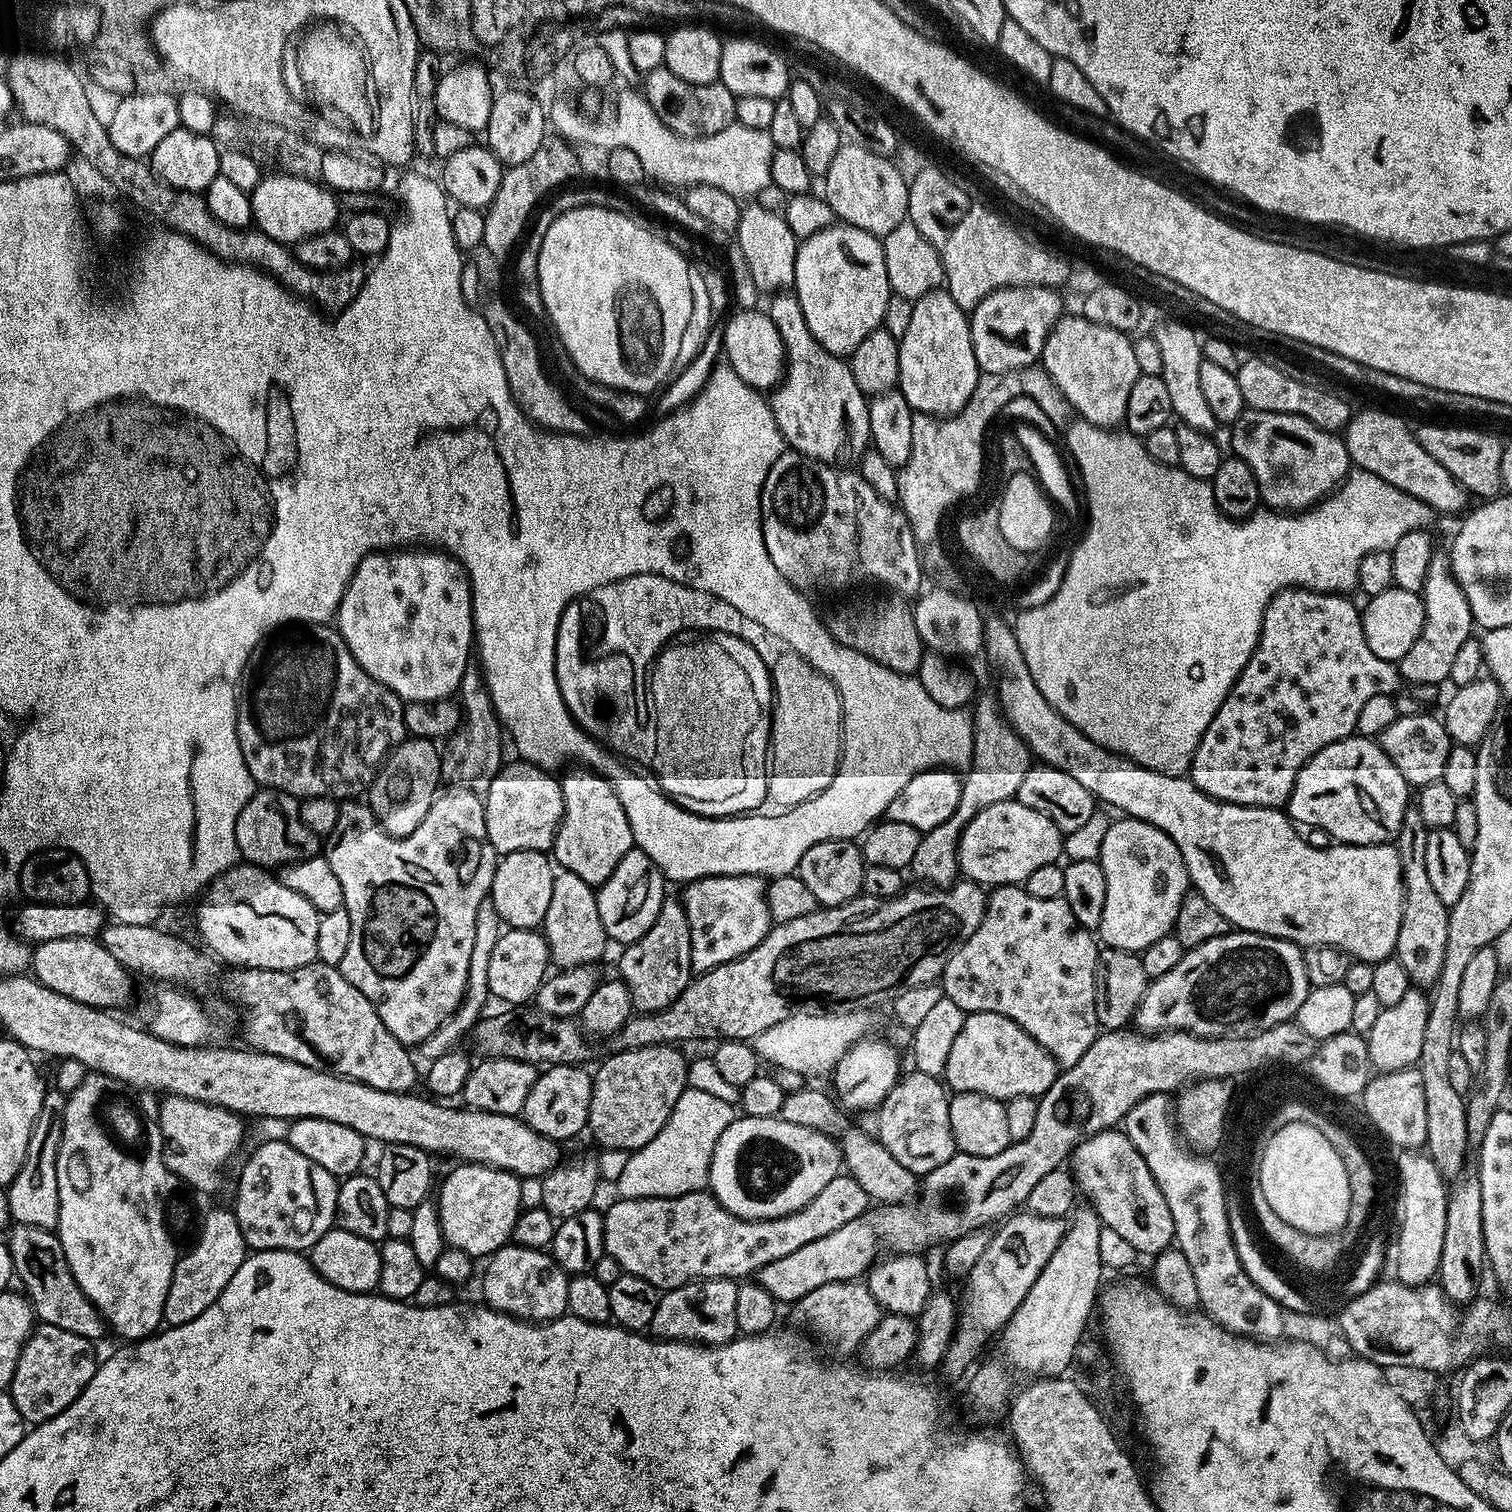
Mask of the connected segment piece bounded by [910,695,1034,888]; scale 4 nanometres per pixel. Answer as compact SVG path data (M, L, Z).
M992 695L984 696L981 700L980 698L981 696L975 701L976 709L972 708L970 712L974 734L972 762L962 776L961 798L958 800L957 809L946 822L921 835L918 851L910 865L910 872L920 879L917 881L933 888L949 888L951 884L957 883L961 875L960 837L964 835L965 826L978 813L986 810L986 806L1013 799L1018 786L1022 786L1022 778L1026 778L1026 770L1034 763L1034 757L1026 742L1022 742L1020 735L1005 720L997 697Z

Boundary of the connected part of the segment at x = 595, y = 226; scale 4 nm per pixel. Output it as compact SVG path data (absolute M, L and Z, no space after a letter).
M589 206L586 208L575 208L569 212L562 212L556 215L554 222L550 222L550 226L546 230L546 234L542 238L540 243L540 253L538 254L538 282L540 283L540 289L542 290L542 302L544 303L543 315L545 317L549 316L552 319L552 324L556 327L556 332L560 335L560 340L564 343L564 348L568 351L568 356L572 359L572 364L581 373L579 374L585 380L593 380L595 384L601 384L607 388L616 388L620 392L635 392L637 394L649 394L648 392L655 393L657 389L661 387L669 379L672 367L676 364L676 358L680 354L680 346L684 342L684 334L688 330L688 322L692 318L692 276L694 280L694 274L688 270L688 264L684 261L684 256L675 248L672 244L667 244L660 236L655 236L648 228L643 228L636 220L631 220L624 212L615 212L615 207L612 206Z

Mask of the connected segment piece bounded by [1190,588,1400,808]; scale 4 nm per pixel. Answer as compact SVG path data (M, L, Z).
M1306 588L1282 590L1266 606L1262 630L1250 662L1234 682L1218 714L1192 759L1190 778L1206 795L1228 804L1259 808L1287 805L1302 766L1318 750L1356 732L1358 714L1375 696L1392 696L1399 689L1400 676L1393 661L1378 658L1366 643L1361 611L1335 592L1309 592Z

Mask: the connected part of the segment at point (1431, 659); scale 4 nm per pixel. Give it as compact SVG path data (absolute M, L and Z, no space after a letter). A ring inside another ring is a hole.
M1437 554L1432 557L1422 595L1426 618L1422 626L1422 634L1418 634L1414 646L1410 646L1410 650L1403 658L1404 676L1408 679L1409 685L1443 685L1448 680L1450 666L1454 663L1462 642L1471 640L1474 636L1470 602L1466 602L1466 594L1462 594L1462 586L1458 586L1454 578L1452 561L1447 555Z

